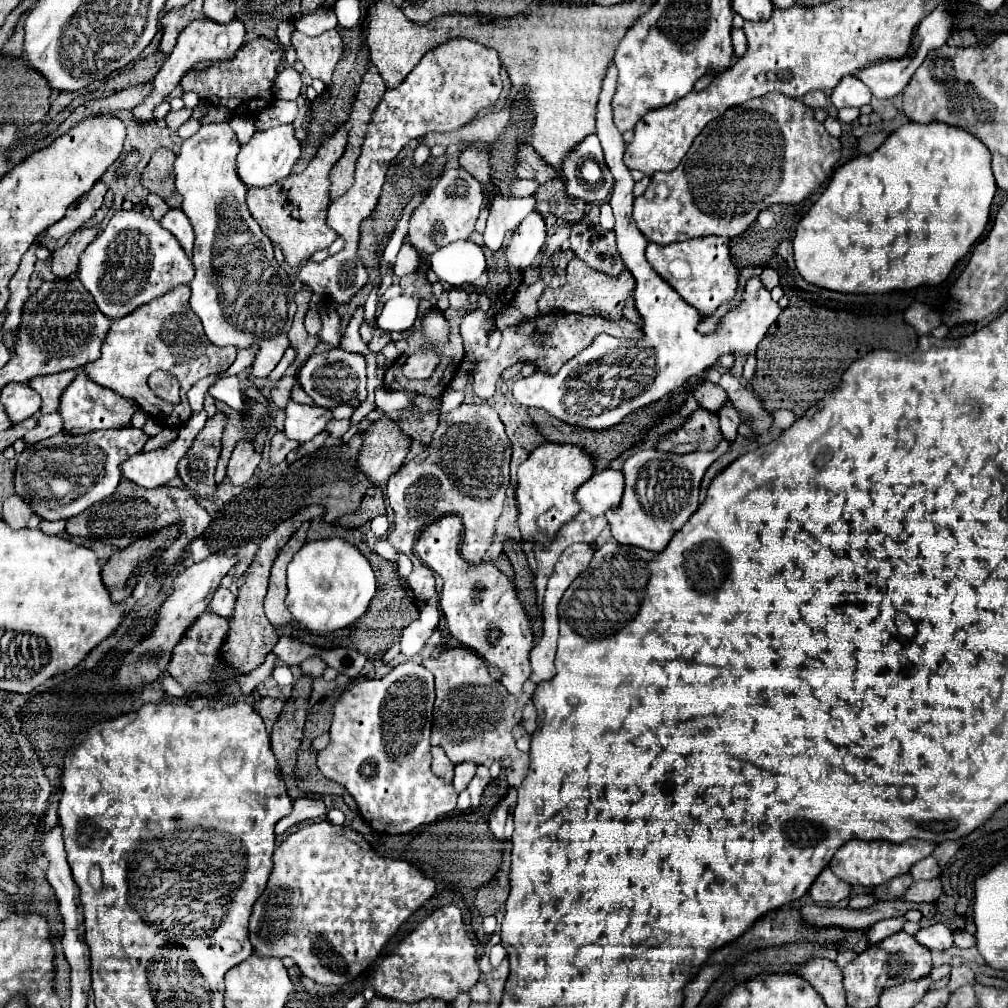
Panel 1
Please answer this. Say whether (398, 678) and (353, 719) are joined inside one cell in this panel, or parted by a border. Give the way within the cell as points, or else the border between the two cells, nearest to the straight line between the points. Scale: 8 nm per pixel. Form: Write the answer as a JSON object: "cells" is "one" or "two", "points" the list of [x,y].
{"cells":"one","points":[[388,679]]}

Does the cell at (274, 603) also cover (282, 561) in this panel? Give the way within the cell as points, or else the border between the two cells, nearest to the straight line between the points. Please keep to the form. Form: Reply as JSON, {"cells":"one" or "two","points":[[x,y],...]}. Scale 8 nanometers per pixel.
{"cells":"one","points":[[279,582]]}

